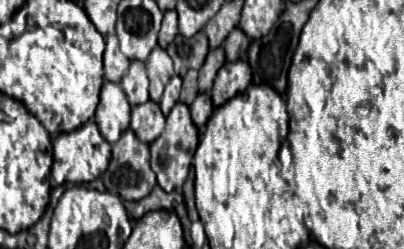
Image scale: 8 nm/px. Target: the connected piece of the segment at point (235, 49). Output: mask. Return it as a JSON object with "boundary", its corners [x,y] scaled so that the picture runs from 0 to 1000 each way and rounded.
{"boundary":[[[582,112],[562,161],[552,169],[552,201],[557,201],[557,225],[567,249],[587,249],[587,241],[606,241],[606,209],[616,193],[616,153],[592,120]]]}

